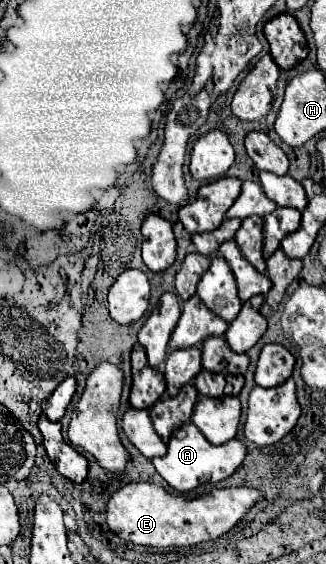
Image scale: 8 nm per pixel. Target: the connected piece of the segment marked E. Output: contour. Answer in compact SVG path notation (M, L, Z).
M129 483L115 491L107 503L107 525L125 541L143 547L183 547L211 541L227 533L261 497L257 489L229 487L215 489L197 499L167 493L159 483Z

